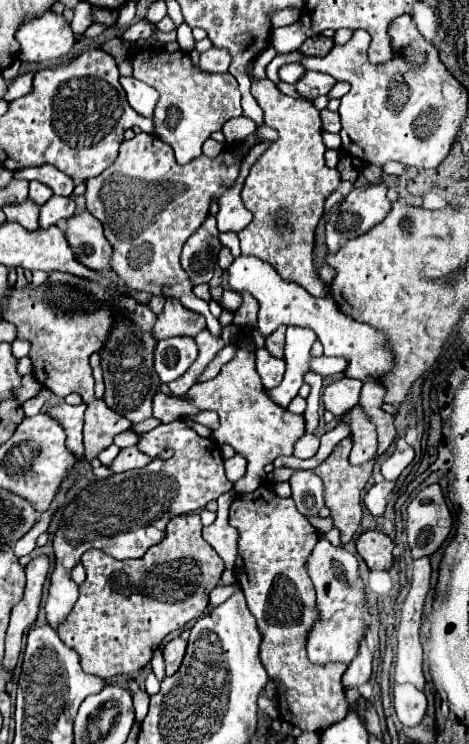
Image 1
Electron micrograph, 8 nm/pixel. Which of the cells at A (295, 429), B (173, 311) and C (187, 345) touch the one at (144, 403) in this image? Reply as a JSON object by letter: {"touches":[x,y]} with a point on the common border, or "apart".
{"A":{"touches":[151,403]},"B":{"touches":[151,328]},"C":{"touches":[152,364]}}

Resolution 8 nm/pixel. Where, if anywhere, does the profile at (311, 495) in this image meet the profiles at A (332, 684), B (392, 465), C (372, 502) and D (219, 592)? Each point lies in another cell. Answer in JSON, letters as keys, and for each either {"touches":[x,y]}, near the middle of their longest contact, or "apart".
{"A":{"touches":[297,508]},"B":"apart","C":"apart","D":"apart"}

